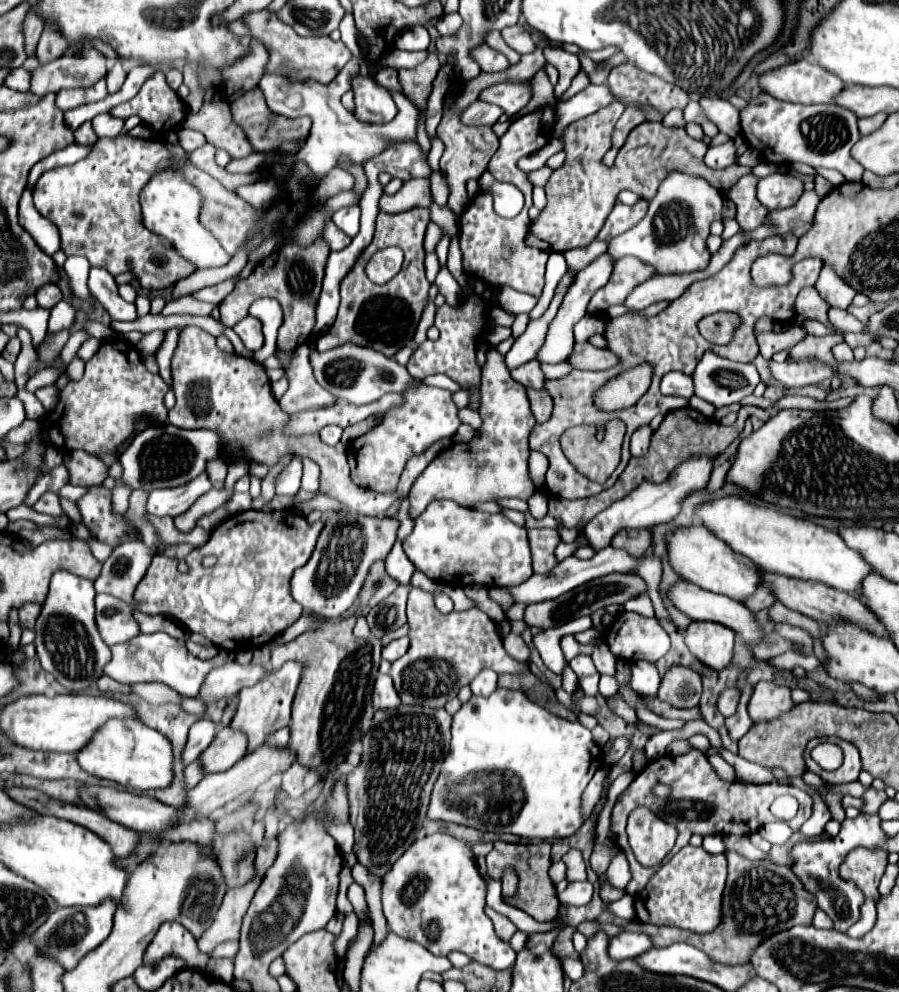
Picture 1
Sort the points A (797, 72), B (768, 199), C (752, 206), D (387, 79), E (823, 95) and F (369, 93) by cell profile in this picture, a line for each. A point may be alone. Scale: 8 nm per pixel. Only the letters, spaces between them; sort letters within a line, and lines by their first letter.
A E
B
C
D
F

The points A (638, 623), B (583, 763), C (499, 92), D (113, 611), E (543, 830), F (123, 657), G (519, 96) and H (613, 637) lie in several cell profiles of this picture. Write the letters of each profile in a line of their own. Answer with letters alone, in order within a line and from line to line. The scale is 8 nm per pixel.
A H
B E
C G
D
F

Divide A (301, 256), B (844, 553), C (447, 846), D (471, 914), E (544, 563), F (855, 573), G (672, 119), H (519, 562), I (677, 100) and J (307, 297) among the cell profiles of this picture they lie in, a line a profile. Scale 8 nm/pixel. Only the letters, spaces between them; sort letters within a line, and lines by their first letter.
A J
B F
C D
E
G
H
I

